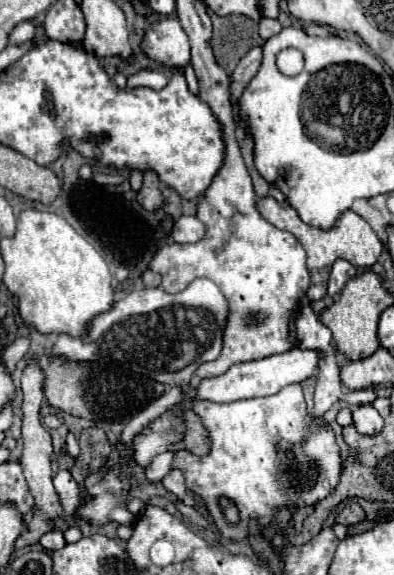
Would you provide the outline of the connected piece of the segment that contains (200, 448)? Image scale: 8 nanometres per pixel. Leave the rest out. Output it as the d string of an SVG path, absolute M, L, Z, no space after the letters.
M185 408L185 410L181 410L181 418L185 424L185 434L183 434L185 448L193 454L199 454L199 456L207 454L209 438L207 438L207 432L203 430L203 424L199 422L199 416L193 414L193 410Z

